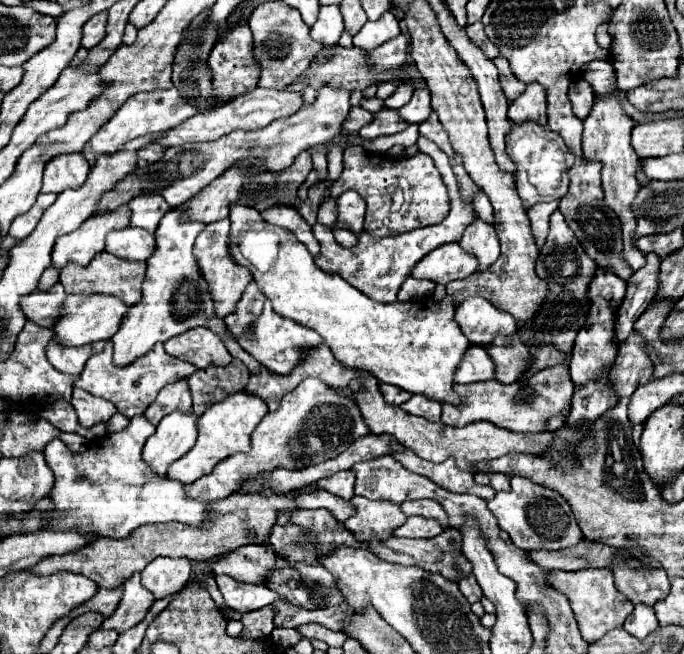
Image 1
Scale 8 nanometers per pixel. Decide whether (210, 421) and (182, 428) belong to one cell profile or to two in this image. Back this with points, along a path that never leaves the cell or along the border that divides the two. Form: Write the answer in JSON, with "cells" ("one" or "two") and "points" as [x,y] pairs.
{"cells":"two","points":[[166,477],[168,467],[175,460],[189,452],[196,444],[198,438],[198,417]]}

